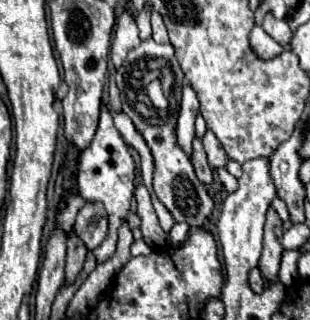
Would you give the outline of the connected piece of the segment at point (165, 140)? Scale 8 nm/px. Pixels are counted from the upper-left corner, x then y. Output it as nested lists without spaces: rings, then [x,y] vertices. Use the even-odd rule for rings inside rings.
[[[154,38],[144,40],[140,46],[128,52],[124,64],[116,70],[116,82],[122,96],[122,110],[132,118],[138,132],[144,136],[146,144],[154,154],[154,194],[166,206],[166,210],[174,216],[176,222],[186,222],[192,228],[204,226],[204,222],[212,216],[214,200],[206,192],[204,184],[196,178],[190,158],[176,146],[174,126],[180,110],[182,96],[182,68],[176,58],[176,50],[172,44],[158,44]],[[134,80],[142,90],[134,90]],[[152,84],[160,86],[160,94],[152,92]]]

